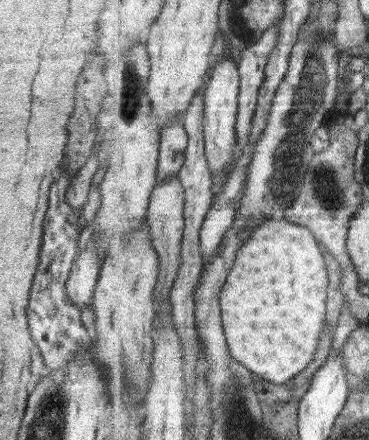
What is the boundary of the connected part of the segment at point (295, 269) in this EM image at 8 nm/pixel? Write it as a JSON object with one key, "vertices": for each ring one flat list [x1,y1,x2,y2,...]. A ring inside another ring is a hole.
{"vertices":[[285,217,270,218,260,225,252,239,239,250,236,264,224,288,221,302,224,304,226,330,230,336,232,353,263,379,284,384,306,371,317,358,321,348,320,338,329,324,328,290,331,286,331,270,328,270,325,248,316,233,308,226]]}

